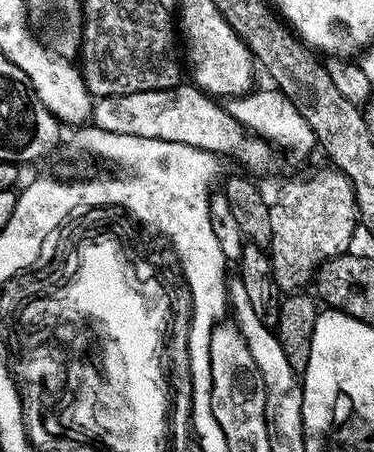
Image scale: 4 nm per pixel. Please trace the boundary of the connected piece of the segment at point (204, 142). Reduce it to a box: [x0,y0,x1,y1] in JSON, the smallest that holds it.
[91,82,271,164]

